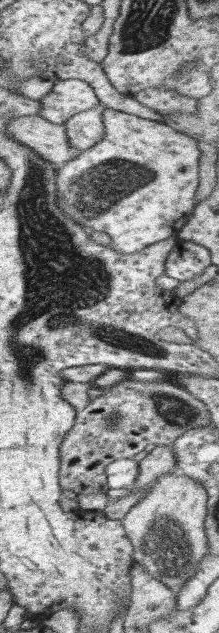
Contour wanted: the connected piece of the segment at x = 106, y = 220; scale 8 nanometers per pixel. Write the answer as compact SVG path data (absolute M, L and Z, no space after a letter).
M112 108L104 109L102 123L105 135L98 144L82 150L80 155L56 169L56 204L74 222L89 231L104 231L111 237L108 246L130 254L177 234L190 219L196 206L196 191L200 185L198 141L165 122L144 119Z

